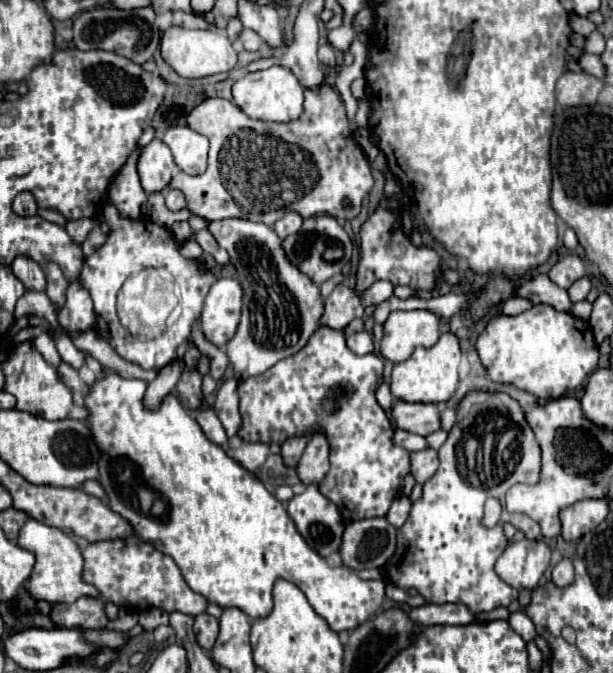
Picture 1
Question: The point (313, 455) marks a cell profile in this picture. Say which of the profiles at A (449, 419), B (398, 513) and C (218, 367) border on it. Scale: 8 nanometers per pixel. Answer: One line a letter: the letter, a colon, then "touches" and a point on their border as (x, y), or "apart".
A: apart
B: apart
C: apart

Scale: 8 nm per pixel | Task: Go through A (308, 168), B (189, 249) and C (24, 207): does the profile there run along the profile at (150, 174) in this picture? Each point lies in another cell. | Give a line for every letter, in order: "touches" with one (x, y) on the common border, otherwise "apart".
A: touches (172, 178)
B: apart
C: apart

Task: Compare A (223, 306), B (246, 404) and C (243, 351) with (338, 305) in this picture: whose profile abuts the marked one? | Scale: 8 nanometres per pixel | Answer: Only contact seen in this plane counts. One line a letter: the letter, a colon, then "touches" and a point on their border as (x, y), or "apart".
A: apart
B: touches (330, 327)
C: touches (322, 312)

